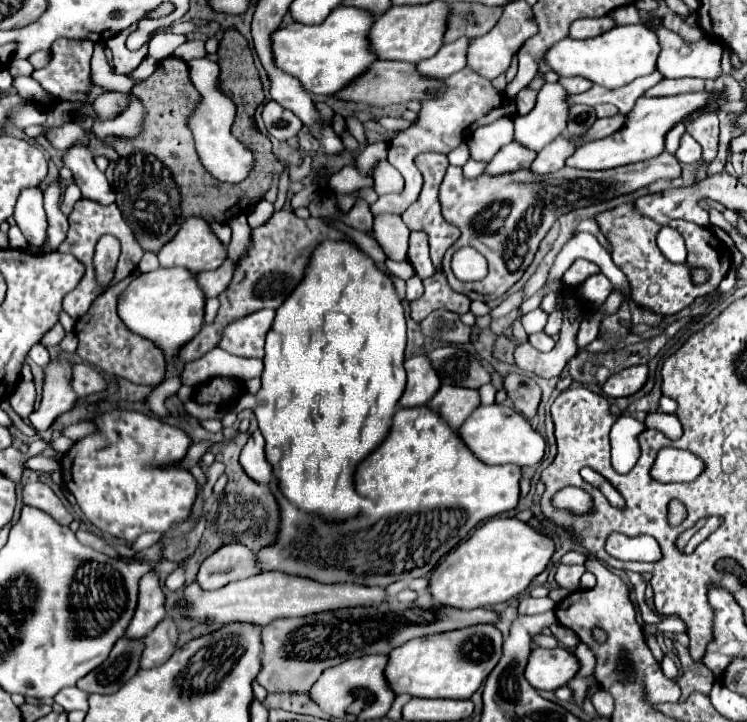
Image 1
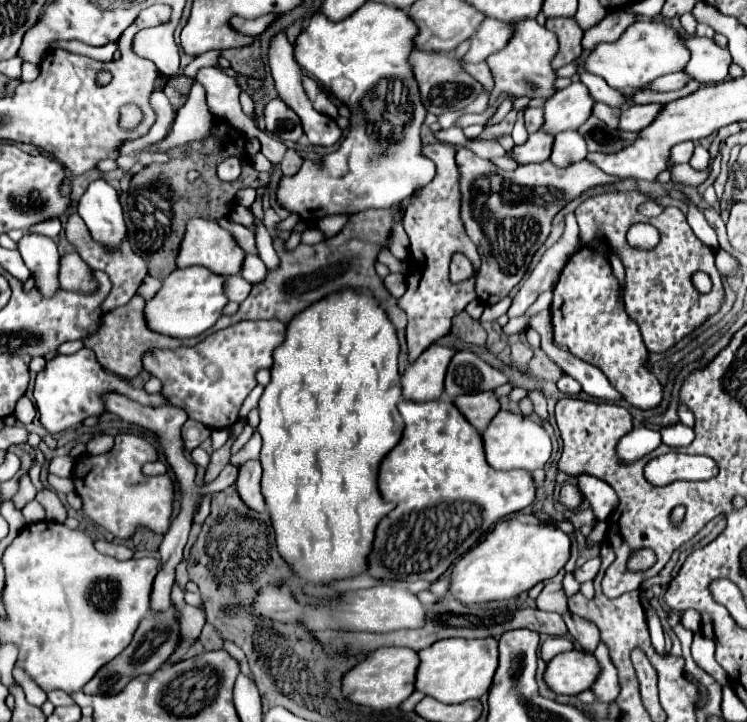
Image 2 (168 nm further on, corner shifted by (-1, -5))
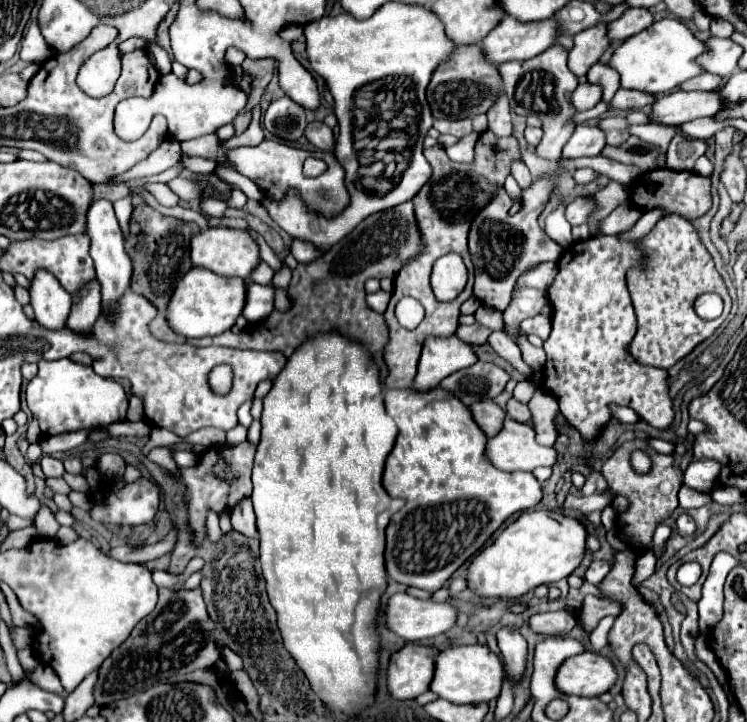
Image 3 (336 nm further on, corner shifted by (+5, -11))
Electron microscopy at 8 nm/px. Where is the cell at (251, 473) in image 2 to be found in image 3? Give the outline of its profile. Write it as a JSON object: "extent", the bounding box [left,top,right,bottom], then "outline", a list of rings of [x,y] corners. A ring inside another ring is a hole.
{"extent":[232,499,256,537],"outline":[[[244,499],[232,511],[232,527],[244,537],[256,537],[256,515],[254,515],[250,499]]]}

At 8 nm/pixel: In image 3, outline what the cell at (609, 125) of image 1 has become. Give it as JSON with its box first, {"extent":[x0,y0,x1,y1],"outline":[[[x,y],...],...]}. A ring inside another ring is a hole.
{"extent":[650,91,726,125],"outline":[[[674,91],[658,97],[650,119],[664,125],[682,125],[696,117],[714,117],[726,109],[726,101],[716,91]]]}

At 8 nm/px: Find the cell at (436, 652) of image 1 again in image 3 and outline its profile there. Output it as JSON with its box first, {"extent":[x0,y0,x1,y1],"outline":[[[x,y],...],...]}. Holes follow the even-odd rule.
{"extent":[430,645,504,705],"outline":[[[462,645],[440,651],[430,691],[452,703],[464,703],[464,705],[482,703],[492,701],[500,695],[502,681],[504,681],[504,665],[486,645]]]}

